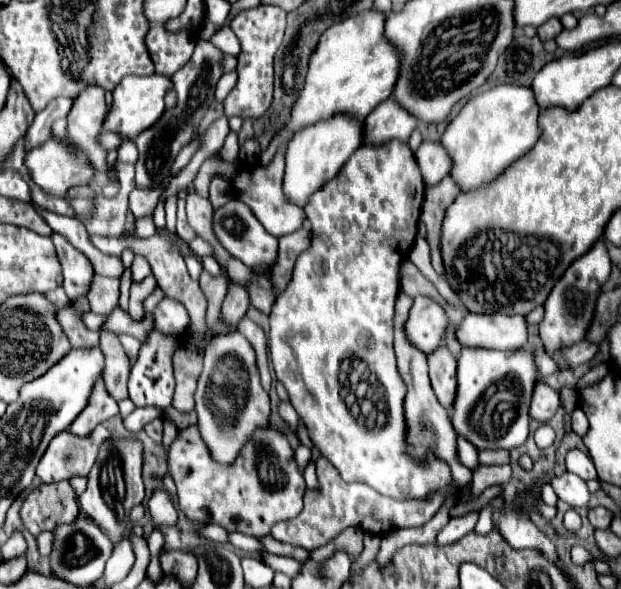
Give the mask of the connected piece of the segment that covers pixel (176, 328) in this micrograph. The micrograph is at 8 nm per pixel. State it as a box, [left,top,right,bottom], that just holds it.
[153,299,189,335]

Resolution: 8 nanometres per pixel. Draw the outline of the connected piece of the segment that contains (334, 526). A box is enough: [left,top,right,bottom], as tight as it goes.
[271,457,447,551]

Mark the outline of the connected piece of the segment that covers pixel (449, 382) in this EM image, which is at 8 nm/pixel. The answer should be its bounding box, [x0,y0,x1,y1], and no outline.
[427,345,457,411]

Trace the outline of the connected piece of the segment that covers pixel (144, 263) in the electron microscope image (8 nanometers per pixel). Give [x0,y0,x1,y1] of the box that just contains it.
[131,255,151,281]

